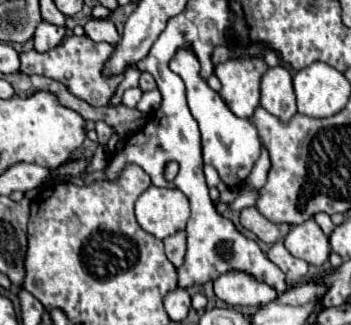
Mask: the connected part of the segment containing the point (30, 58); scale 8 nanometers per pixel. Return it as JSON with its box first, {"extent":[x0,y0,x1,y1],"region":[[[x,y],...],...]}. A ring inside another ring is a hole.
{"extent":[21,36,123,108],"region":[[[69,36],[63,40],[63,44],[59,44],[57,48],[45,52],[45,54],[39,54],[35,50],[21,54],[21,72],[23,74],[41,74],[41,76],[53,78],[53,80],[65,84],[73,96],[85,100],[89,106],[95,106],[95,108],[107,106],[117,84],[123,80],[123,74],[109,76],[109,78],[105,78],[101,74],[101,68],[107,62],[107,58],[113,54],[113,50],[115,48],[111,44],[93,42],[93,40],[89,40],[89,36]]]}

